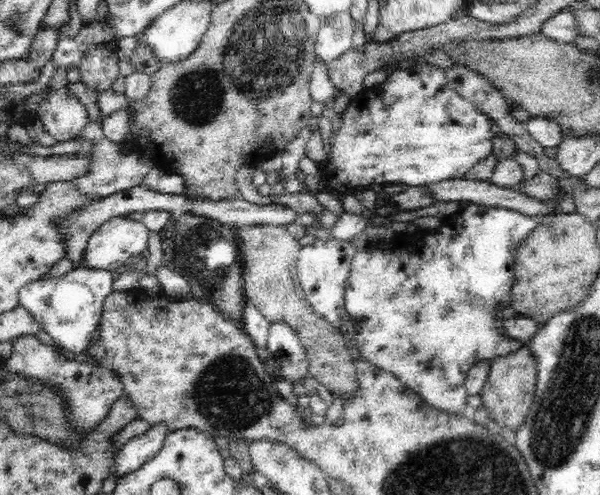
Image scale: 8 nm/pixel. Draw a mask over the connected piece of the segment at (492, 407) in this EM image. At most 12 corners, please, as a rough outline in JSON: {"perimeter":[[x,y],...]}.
{"perimeter":[[525,345],[490,362],[479,395],[497,428],[515,431],[534,402]]}

